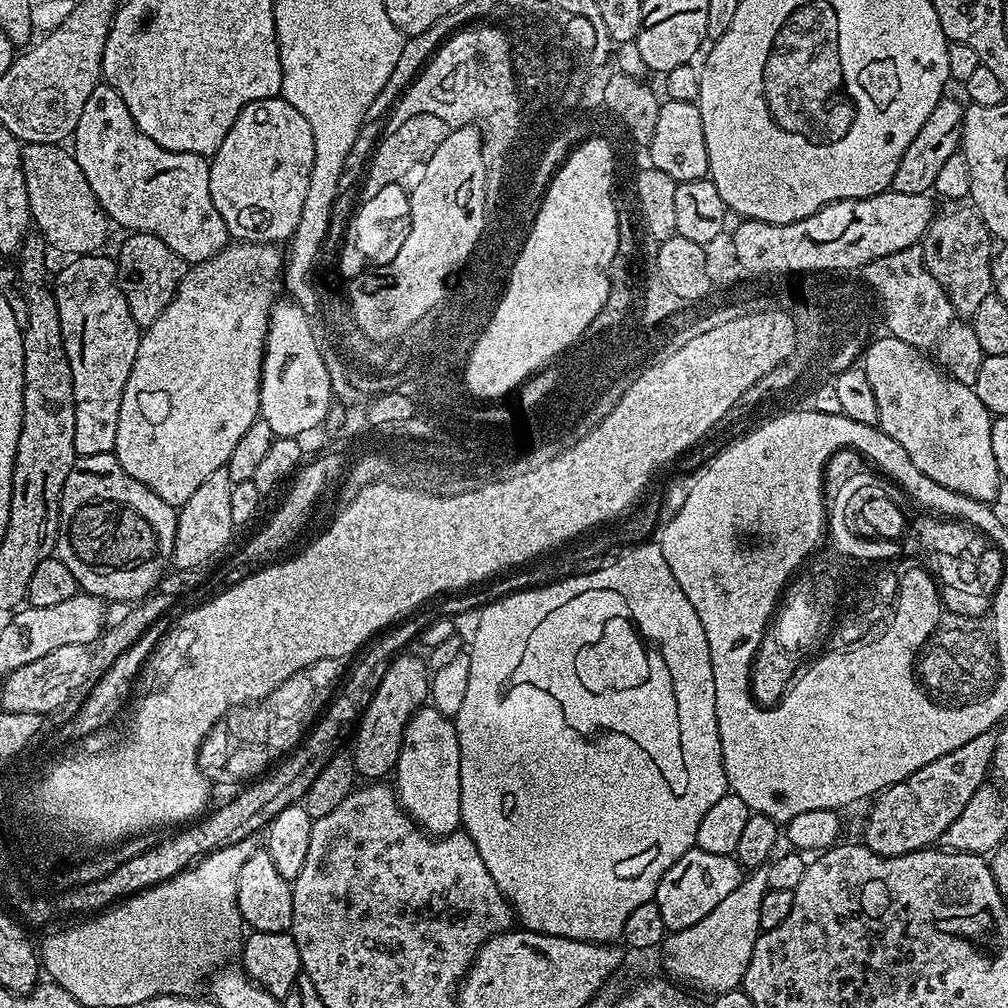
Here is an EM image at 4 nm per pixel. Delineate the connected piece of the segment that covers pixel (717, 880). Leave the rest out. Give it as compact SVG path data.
M698 847L682 854L658 882L655 901L665 929L669 933L680 932L701 922L728 894L734 893L745 877L735 855L706 854L706 850Z

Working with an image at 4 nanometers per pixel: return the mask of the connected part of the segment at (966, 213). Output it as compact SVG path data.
M964 202L941 203L926 230L922 241L924 261L941 286L948 291L950 302L959 316L972 317L974 310L978 310L978 305L986 297L993 295L992 244L994 245L994 237L984 225L984 219L975 207Z

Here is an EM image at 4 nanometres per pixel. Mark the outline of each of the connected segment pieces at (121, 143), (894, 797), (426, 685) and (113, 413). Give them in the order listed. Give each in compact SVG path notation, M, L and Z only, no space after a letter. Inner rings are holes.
M106 82L97 84L90 98L86 98L86 107L82 109L82 118L78 118L74 133L75 140L74 155L78 166L82 166L90 190L94 190L113 225L121 224L129 233L149 232L162 238L162 242L189 265L201 264L228 247L230 237L226 222L222 222L222 214L214 210L214 198L210 198L209 161L198 154L166 150L158 146L158 142L146 138L146 134L138 130L134 118L130 118L130 110L126 110L126 102L122 102L118 90Z
M995 727L987 728L982 734L978 734L977 737L963 743L962 746L958 746L957 750L952 750L941 758L936 758L926 766L920 767L907 779L900 780L879 793L872 802L874 804L864 826L863 843L880 856L901 856L906 853L918 852L937 843L949 828L950 823L954 822L954 819L958 818L958 815L966 808L970 798L987 781L988 770L991 771L993 767L993 756L1000 743L997 732Z
M408 654L397 655L388 665L374 698L370 698L370 706L366 706L354 728L356 741L350 747L350 755L357 773L361 777L368 776L364 778L372 782L379 781L395 769L408 719L419 708L425 707L430 696L430 669L427 663L421 657L419 660L416 656L404 655Z
M93 254L69 259L67 261L69 264L57 276L55 273L52 285L52 293L58 302L58 322L62 322L62 342L66 346L66 358L70 358L70 374L74 378L74 450L77 456L106 454L115 449L118 438L118 410L122 406L122 390L126 390L126 378L130 378L130 370L134 370L134 358L138 358L138 342L142 335L142 329L136 325L130 314L130 306L126 306L126 294L120 285L120 274L115 259L111 255L104 255Z

